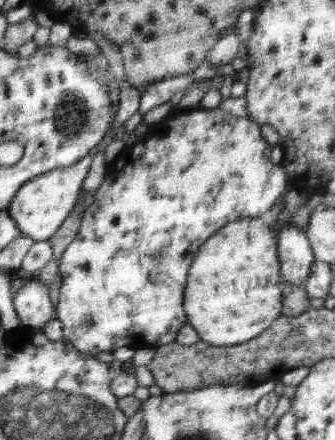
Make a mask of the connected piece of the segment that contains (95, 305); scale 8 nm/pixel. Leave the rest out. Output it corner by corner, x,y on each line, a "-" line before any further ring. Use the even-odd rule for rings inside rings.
219,107
211,108
211,110
199,108
193,112
173,111
153,127
149,126
143,130
141,138
136,143
125,144
111,163
113,165
111,172
105,176
103,184
94,194
94,203
86,208
75,239
65,248
61,259
57,260
61,287
56,306
56,320
62,324
64,337
70,340
79,352
91,356
95,356
103,350
110,351
121,347
131,347
134,350
140,348
155,349
163,344
175,342
179,328
188,322
183,310
185,282
187,280
185,274
188,274
191,262
199,252
199,246
220,228
234,220
245,217
260,217
263,212
271,210
275,201
285,192
287,188
285,172
280,164
274,164
271,161
271,150
271,145
261,136
261,128
257,122
247,117
234,116
-
160,248
164,248
164,255
156,257

